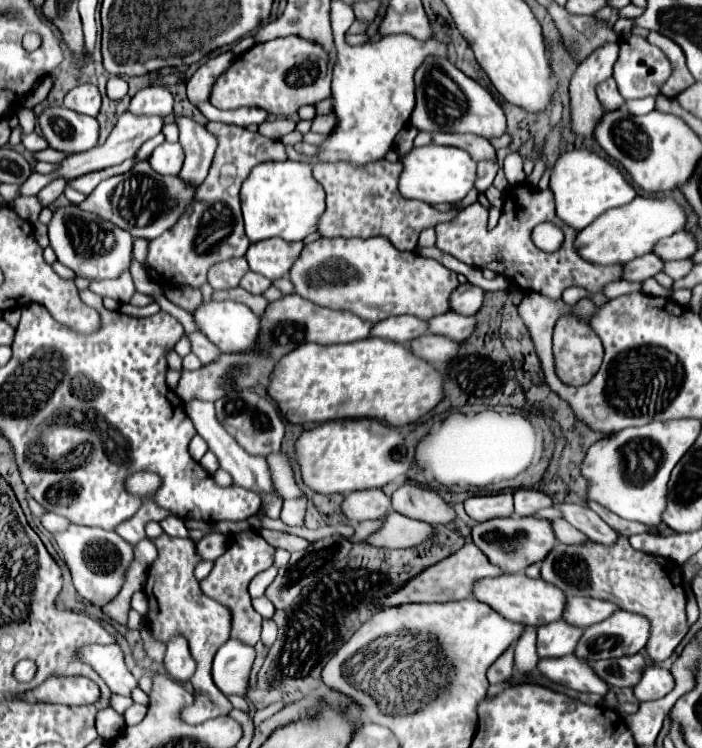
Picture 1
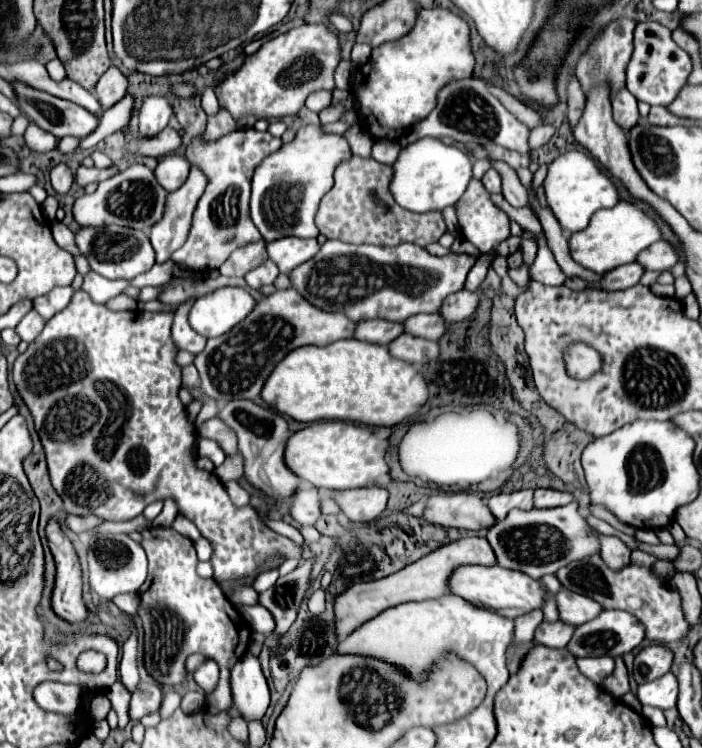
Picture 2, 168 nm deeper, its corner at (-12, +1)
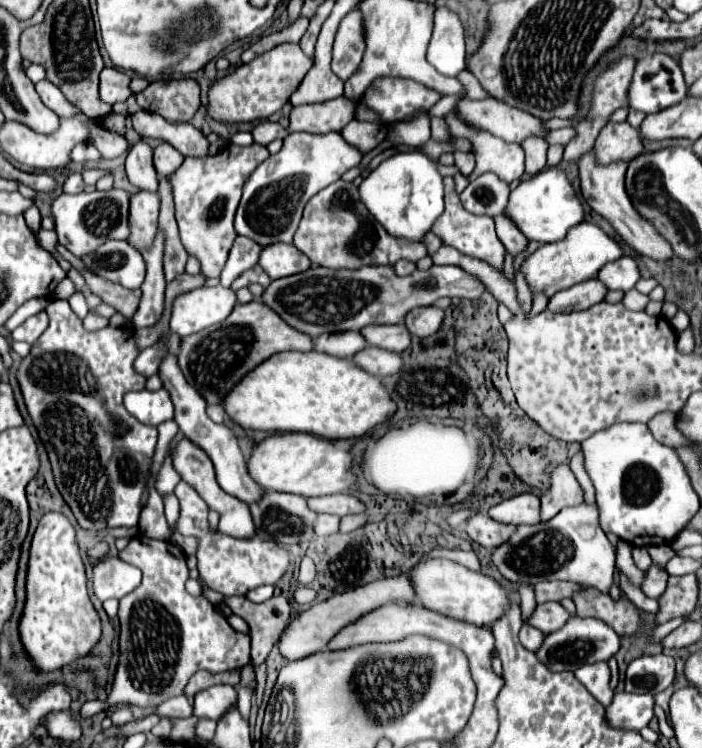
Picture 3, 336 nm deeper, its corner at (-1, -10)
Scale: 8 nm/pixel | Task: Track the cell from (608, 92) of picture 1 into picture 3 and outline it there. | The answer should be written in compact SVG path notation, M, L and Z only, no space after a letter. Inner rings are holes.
M609 121L597 141L595 141L595 151L597 151L597 161L599 163L611 163L617 159L633 159L633 155L641 153L643 145L639 139L637 129L633 129L627 121L623 123L613 123Z

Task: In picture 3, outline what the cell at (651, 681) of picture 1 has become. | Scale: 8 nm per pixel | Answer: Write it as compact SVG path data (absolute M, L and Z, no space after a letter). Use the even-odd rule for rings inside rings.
M615 693L613 703L605 711L609 725L639 731L655 717L655 697L649 693Z

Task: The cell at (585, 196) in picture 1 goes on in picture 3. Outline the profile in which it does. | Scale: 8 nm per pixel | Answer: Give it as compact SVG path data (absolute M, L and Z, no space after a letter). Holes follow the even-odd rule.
M547 167L527 181L521 181L521 185L511 191L505 213L513 221L517 221L517 227L527 239L533 239L537 243L563 241L567 237L567 231L585 219L583 205L579 195L575 193L573 183L569 181L567 173L557 167Z

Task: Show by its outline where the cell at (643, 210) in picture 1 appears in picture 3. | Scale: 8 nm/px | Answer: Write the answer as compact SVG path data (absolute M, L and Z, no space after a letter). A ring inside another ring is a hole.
M583 221L577 227L573 227L573 231L569 231L569 239L565 239L561 243L541 245L533 255L529 255L523 261L521 271L525 273L527 285L531 291L543 291L545 295L551 297L561 289L595 279L597 273L601 271L601 267L605 267L611 261L617 261L619 257L623 257L621 245L615 239L611 239L597 225Z

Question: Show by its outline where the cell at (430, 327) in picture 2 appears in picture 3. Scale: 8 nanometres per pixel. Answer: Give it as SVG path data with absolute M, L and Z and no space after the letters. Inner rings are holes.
M373 325L373 327L365 327L361 335L369 339L369 345L395 353L401 353L411 345L411 333L405 331L405 325L389 325L389 327Z

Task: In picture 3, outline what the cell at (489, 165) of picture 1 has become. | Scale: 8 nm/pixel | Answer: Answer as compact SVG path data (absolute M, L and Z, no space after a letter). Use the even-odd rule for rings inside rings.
M483 173L467 185L467 189L461 193L461 201L475 215L495 217L497 213L505 211L509 193L509 185L495 173Z

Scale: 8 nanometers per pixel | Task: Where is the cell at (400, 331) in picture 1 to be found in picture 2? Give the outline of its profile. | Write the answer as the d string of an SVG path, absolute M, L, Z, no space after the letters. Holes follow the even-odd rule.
M366 320L364 324L356 324L356 334L354 338L370 344L382 344L386 346L392 342L396 336L400 336L402 324L398 322L388 322L388 320Z

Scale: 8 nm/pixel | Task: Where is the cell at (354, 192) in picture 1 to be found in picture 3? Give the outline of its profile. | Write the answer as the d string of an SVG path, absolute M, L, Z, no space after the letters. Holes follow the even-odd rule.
M343 179L331 183L307 203L295 235L295 247L301 249L313 263L333 269L393 265L399 259L419 261L427 255L427 247L423 241L411 241L389 235L385 227L377 223L377 219L363 205L359 197L359 187L353 183L345 183Z

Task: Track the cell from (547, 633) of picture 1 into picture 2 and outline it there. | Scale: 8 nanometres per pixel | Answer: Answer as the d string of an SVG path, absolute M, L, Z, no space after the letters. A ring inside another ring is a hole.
M560 620L558 622L542 622L536 628L534 640L538 644L548 646L548 648L566 648L566 644L572 638L572 634L574 634L574 626L564 624Z

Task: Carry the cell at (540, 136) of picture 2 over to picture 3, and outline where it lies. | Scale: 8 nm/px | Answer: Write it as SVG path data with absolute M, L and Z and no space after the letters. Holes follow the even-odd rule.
M557 129L557 131L549 131L547 137L545 137L545 141L547 141L549 145L553 145L553 143L567 145L571 137L573 137L573 129Z

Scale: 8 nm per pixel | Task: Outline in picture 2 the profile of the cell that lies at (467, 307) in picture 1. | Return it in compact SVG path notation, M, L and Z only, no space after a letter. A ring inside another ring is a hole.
M460 290L460 292L454 292L452 296L448 296L448 300L444 300L440 314L448 322L460 322L460 320L468 318L476 310L476 306L478 306L478 294Z

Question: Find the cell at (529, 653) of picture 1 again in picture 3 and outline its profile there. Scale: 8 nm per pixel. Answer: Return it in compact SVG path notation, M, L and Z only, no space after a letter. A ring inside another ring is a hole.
M551 581L551 583L539 583L533 587L535 589L535 601L545 603L545 601L561 601L561 595L567 595L575 589L575 583L569 581Z

